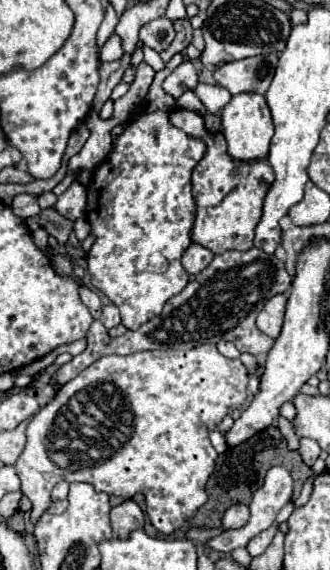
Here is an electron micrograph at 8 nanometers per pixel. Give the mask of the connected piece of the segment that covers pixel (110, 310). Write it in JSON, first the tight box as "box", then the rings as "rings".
{"box":[100,303,120,329],"rings":[[[110,303],[110,305],[106,305],[106,307],[104,307],[104,311],[102,311],[100,321],[102,321],[102,325],[104,325],[106,329],[120,325],[120,313],[118,313],[118,307],[116,307],[116,305],[112,305],[112,303]]]}

